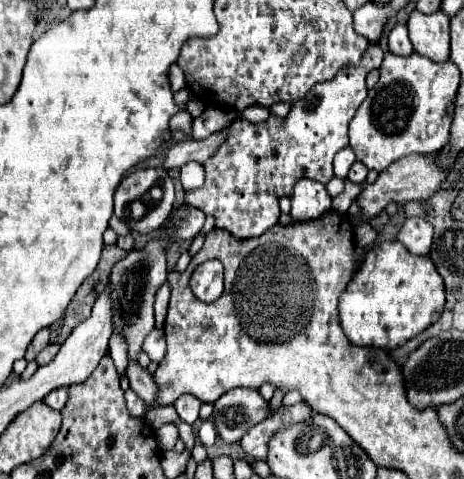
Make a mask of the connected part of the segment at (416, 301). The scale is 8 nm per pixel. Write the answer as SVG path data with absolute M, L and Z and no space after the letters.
M400 241L374 245L340 297L340 325L354 345L372 345L386 351L436 323L444 309L444 281L424 255L410 255Z

